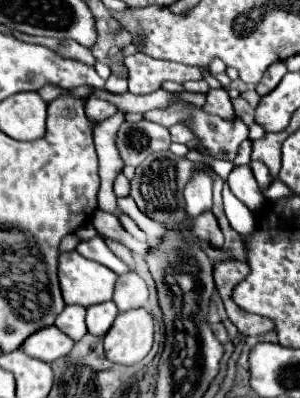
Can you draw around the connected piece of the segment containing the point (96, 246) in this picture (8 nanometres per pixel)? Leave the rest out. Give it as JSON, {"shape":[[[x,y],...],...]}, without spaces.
{"shape":[[[95,236],[95,238],[87,240],[87,242],[79,242],[77,252],[83,254],[85,258],[89,258],[89,260],[95,260],[95,262],[107,266],[109,270],[113,270],[117,274],[127,274],[129,272],[129,268],[107,248],[107,244],[105,244],[105,240],[101,236]]]}

